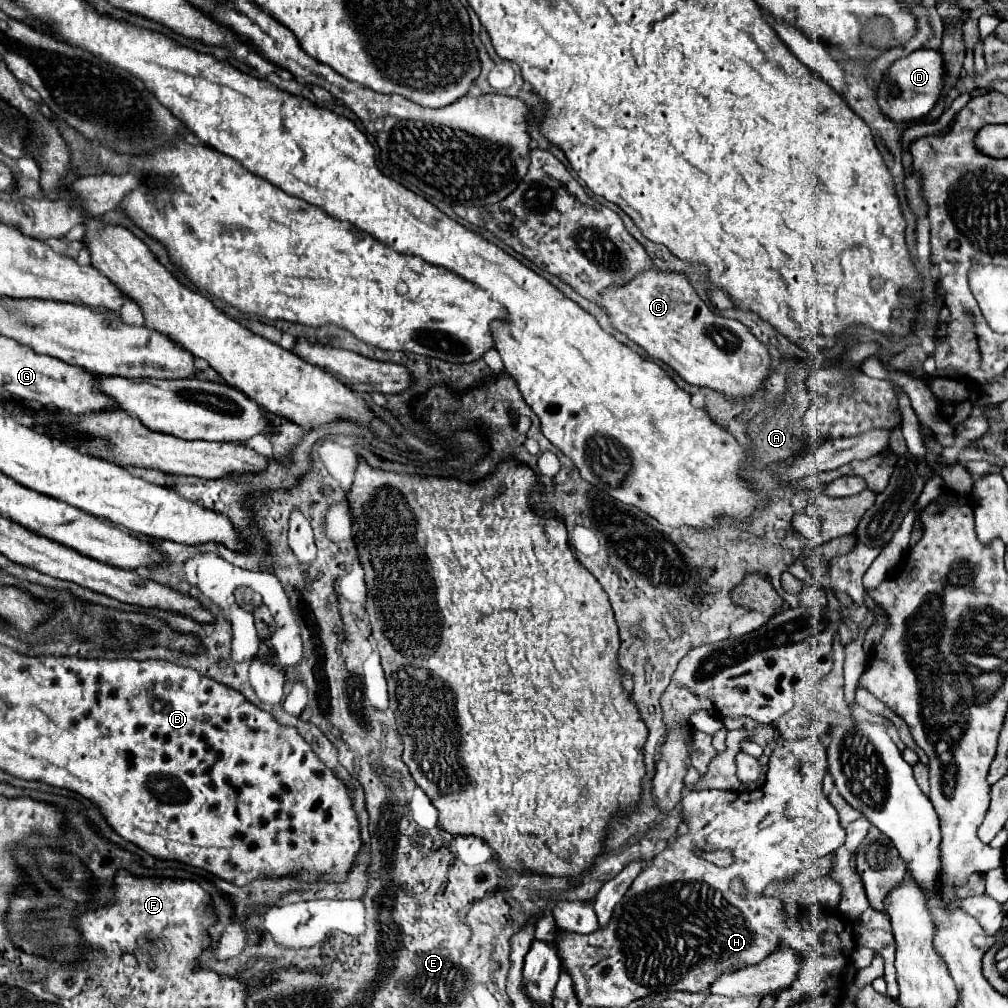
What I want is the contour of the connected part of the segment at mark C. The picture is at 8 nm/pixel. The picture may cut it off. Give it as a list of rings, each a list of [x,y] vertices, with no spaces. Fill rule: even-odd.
[[[646,269],[626,285],[608,285],[602,289],[600,303],[612,327],[638,343],[652,359],[664,361],[690,385],[710,387],[724,393],[730,401],[740,401],[756,393],[760,381],[772,369],[766,345],[740,321],[712,311],[682,271]]]

